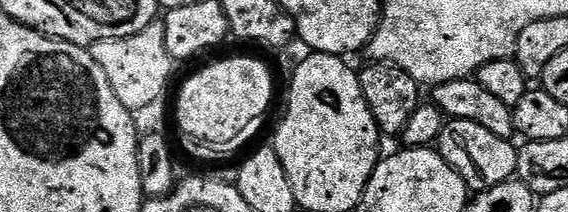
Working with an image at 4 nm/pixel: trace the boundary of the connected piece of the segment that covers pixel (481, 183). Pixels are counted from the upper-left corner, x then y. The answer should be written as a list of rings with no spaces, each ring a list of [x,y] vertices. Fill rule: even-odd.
[[[447,119],[436,145],[438,155],[460,174],[471,193],[487,192],[492,186],[500,186],[505,180],[515,179],[518,171],[518,148],[514,140],[499,138],[476,122]]]

